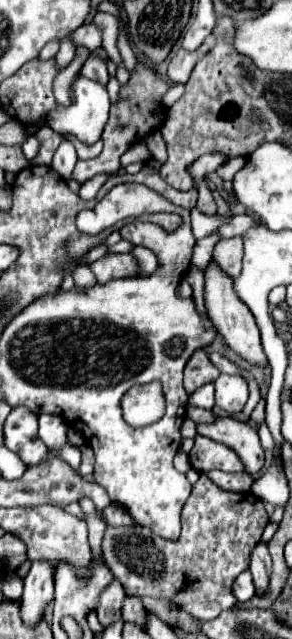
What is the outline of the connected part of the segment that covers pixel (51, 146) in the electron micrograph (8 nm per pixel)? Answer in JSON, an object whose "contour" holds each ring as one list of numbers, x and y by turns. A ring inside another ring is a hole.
{"contour":[[47,124,43,126,43,128,39,128,37,130,37,138,39,138,39,152,37,152,37,156,33,158,33,160,29,160,31,164,47,164,49,166,49,162,51,162,51,158,53,158,53,152,57,150,57,146,61,144,61,140,63,140,63,136,61,134,57,134,57,132,53,132]]}

